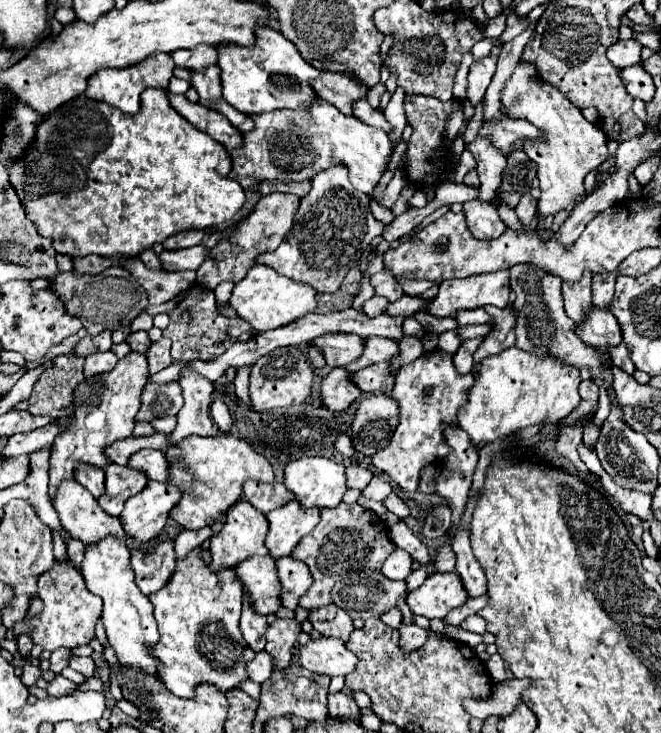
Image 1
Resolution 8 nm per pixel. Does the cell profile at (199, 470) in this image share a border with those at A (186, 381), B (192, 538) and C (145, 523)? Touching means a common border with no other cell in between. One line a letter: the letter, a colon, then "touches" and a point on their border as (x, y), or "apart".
A: touches (194, 435)
B: touches (195, 529)
C: touches (180, 496)

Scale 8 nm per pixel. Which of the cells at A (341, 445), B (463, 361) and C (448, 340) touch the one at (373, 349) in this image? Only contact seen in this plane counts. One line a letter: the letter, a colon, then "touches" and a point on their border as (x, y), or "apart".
A: apart
B: apart
C: apart

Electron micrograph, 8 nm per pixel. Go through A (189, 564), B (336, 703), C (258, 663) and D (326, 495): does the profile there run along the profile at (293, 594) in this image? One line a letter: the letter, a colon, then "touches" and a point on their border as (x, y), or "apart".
A: apart
B: apart
C: apart
D: apart

